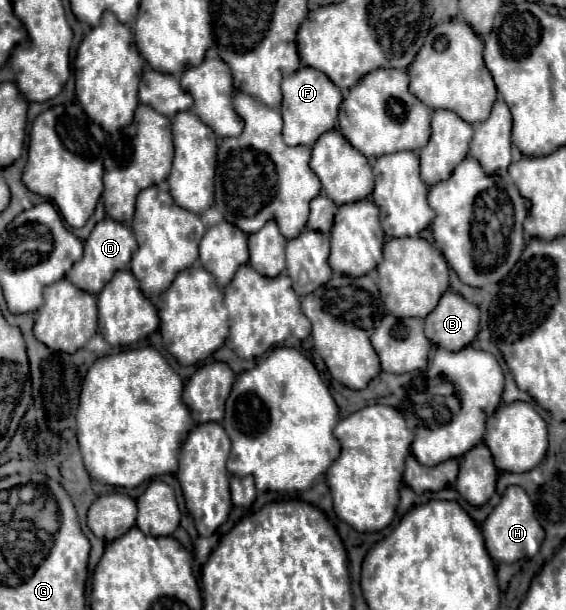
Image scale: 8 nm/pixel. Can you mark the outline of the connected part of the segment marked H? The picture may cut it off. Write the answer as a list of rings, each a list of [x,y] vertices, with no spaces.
[[[511,485],[505,489],[499,505],[481,523],[481,531],[485,537],[485,547],[497,563],[501,563],[501,561],[513,563],[513,561],[523,559],[523,557],[533,557],[539,551],[539,545],[545,537],[545,531],[535,517],[535,509],[531,505],[529,495],[517,485]]]

